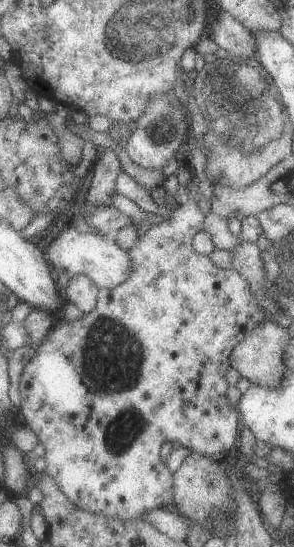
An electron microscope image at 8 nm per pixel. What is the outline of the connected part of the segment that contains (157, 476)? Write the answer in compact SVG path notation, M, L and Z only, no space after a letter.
M175 175L165 178L160 186L173 200L172 208L168 208L170 215L168 219L153 224L143 234L138 235L133 247L128 249L131 262L130 276L117 287L98 288L95 307L86 313L85 317L76 321L61 321L57 327L49 330L45 339L35 347L34 356L23 364L18 382L20 395L18 419L35 433L38 441L43 445L47 474L54 479L59 491L62 491L63 495L80 510L118 519L122 523L125 520L136 521L148 511L172 503L172 474L159 456L159 449L165 441L178 441L181 446L210 458L214 458L218 453L235 454L237 419L240 413L228 402L226 396L229 385L224 375L227 367L230 366L228 355L233 347L251 333L255 325L268 319L267 313L259 307L245 279L233 269L218 268L211 263L208 256L199 254L191 248L191 238L195 233L203 230L202 223L205 215L194 202L188 187L179 184Z

